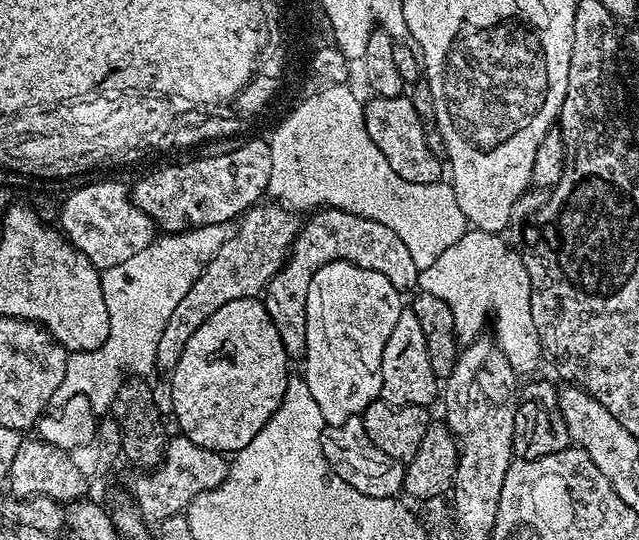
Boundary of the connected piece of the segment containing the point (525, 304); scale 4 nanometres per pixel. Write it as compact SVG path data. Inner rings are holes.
M468 230L450 250L438 257L434 266L426 266L419 269L418 288L421 292L434 294L434 298L442 298L446 306L450 306L450 314L454 314L454 330L456 339L461 345L467 345L481 335L485 330L484 323L488 315L493 312L496 315L496 334L494 341L501 349L507 360L518 374L532 371L543 357L543 348L538 338L538 330L534 324L533 311L530 310L532 301L532 283L526 271L523 255L504 241L503 235L494 232L482 232L479 230Z

